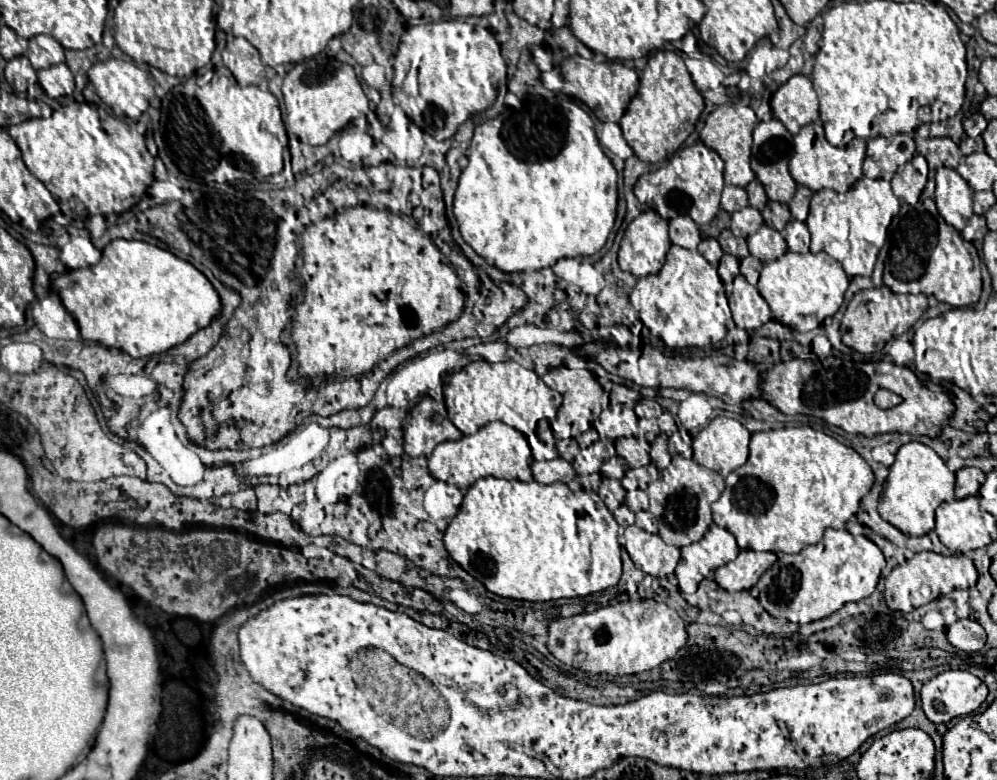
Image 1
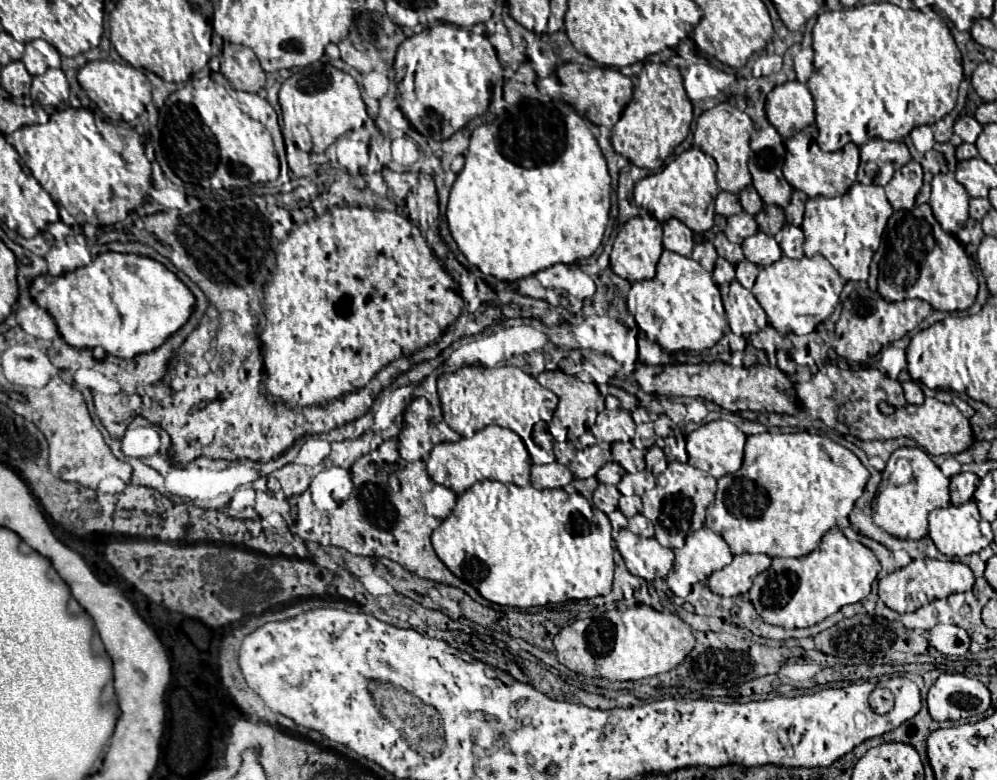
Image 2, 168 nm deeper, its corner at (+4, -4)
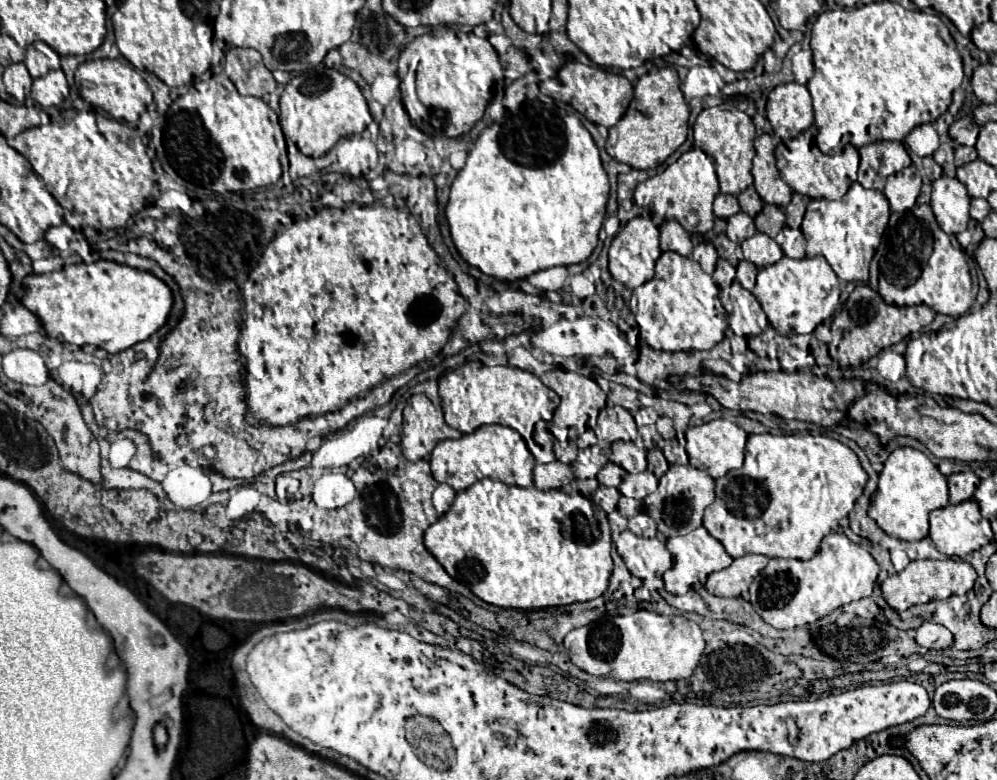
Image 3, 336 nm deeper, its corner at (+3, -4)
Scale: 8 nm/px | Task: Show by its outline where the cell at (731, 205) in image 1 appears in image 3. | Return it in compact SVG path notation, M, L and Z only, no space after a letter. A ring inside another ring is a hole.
M717 194L715 196L715 202L713 202L713 214L717 218L729 218L733 214L741 212L739 208L739 202L737 202L737 196L729 196L729 194Z

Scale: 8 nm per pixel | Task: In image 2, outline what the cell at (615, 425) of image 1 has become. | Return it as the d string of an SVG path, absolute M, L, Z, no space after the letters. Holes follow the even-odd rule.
M617 408L614 410L605 409L596 418L595 425L591 427L591 432L597 440L607 443L617 441L628 442L635 435L636 424L631 413Z

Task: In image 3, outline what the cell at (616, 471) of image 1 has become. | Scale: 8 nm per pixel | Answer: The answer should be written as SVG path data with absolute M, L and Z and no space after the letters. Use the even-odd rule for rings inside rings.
M605 464L601 470L599 470L597 474L597 480L599 480L599 484L603 484L603 486L619 486L621 484L621 480L623 480L623 476L625 476L627 472L621 468L621 466L617 466L617 464Z

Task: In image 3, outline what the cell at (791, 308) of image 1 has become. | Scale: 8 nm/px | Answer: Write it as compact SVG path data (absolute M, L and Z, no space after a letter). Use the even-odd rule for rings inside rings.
M783 256L779 264L771 264L771 268L759 270L753 294L763 306L769 324L779 334L783 336L809 334L815 330L817 324L831 318L833 312L837 311L840 304L841 283L823 256L801 260Z

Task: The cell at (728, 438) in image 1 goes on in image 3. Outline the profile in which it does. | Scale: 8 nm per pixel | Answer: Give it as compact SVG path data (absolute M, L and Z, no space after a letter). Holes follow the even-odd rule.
M717 418L717 420L705 422L701 426L691 426L685 432L685 440L687 440L685 450L687 450L687 456L689 456L689 464L697 470L707 472L713 478L721 478L729 470L743 466L747 432L743 432L743 428L739 428L731 420Z

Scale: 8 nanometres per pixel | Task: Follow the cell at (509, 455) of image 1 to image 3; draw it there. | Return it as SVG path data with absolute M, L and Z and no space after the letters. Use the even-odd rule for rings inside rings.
M499 424L481 426L471 434L463 434L459 440L441 440L431 454L431 472L437 482L449 484L455 492L469 488L471 484L475 484L481 478L501 480L507 486L529 488L529 486L533 486L535 461L538 464L546 464L555 460L551 439L550 444L551 448L548 445L543 448L535 442L535 446L541 448L541 452L537 456L539 460L537 460L535 456L533 458L531 448L525 446L525 440L521 438L521 434L517 430L513 430L509 426L499 426Z

